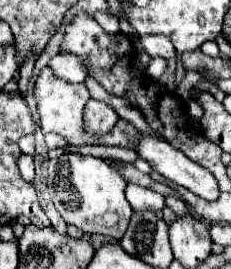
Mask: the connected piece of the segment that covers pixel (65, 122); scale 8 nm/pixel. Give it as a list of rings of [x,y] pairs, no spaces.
[[[45,67],[33,87],[33,95],[37,101],[37,111],[39,111],[39,119],[41,119],[41,131],[43,135],[47,133],[57,133],[61,137],[65,137],[71,145],[85,145],[85,143],[93,143],[93,139],[89,139],[83,133],[83,109],[85,103],[89,101],[89,91],[85,87],[85,83],[67,83],[61,81],[59,77],[53,75],[53,71],[49,67]]]

